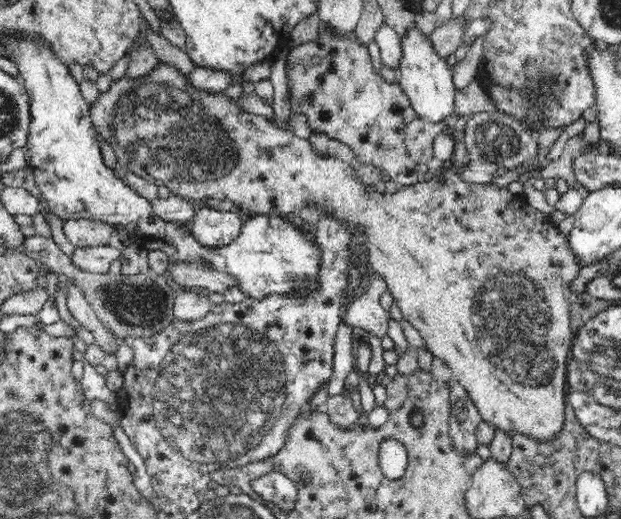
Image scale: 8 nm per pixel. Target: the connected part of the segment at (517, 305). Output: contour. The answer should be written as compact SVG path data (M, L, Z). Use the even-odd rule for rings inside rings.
M166 63L155 65L155 69L151 73L142 74L137 79L131 79L126 74L119 79L112 80L109 91L99 93L99 97L91 105L89 113L95 131L100 135L100 138L105 139L107 144L113 146L117 156L118 170L135 173L158 187L167 184L175 196L183 197L185 201L197 204L203 198L229 200L241 205L246 214L271 213L277 216L285 216L293 212L299 214L299 211L308 202L313 202L313 204L317 204L317 208L322 213L330 213L335 218L339 218L341 222L347 222L351 228L363 230L367 236L367 248L369 248L369 269L383 276L394 302L403 313L403 318L419 331L425 340L425 347L434 357L448 365L451 376L464 387L482 419L493 428L499 429L501 432L511 433L511 435L519 433L521 436L543 442L553 442L559 438L566 417L566 375L568 357L574 342L571 332L573 327L571 316L573 295L570 285L578 276L581 265L576 257L572 256L568 246L568 237L559 231L550 216L528 205L523 194L512 195L507 188L497 188L491 183L469 184L463 182L463 175L459 173L461 168L458 165L457 171L453 171L453 169L449 171L448 169L446 173L443 171L437 177L424 177L415 185L403 187L393 195L389 193L381 195L372 187L365 188L361 184L358 164L347 164L347 162L333 156L319 155L311 147L308 139L295 136L292 129L289 131L281 130L265 116L249 114L241 110L235 99L221 95L220 92L207 93L195 89L188 83L185 75L181 75L176 67Z

